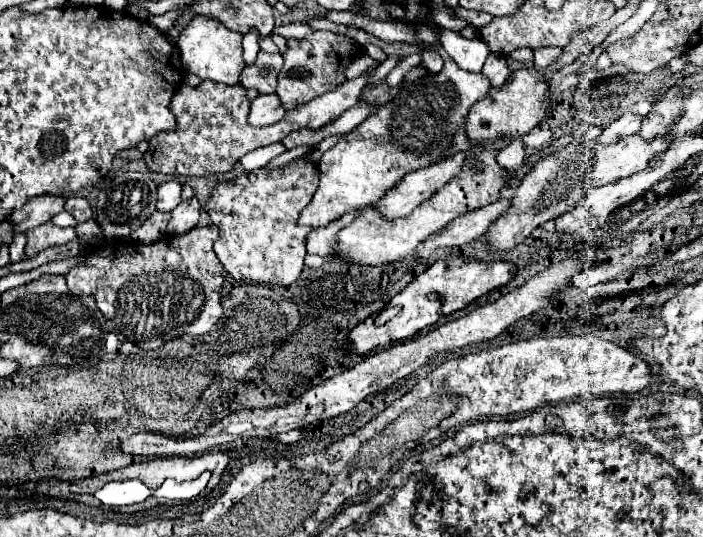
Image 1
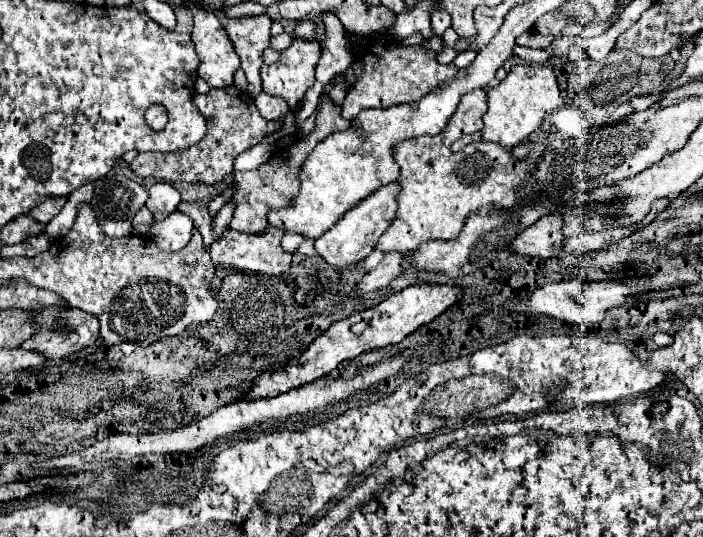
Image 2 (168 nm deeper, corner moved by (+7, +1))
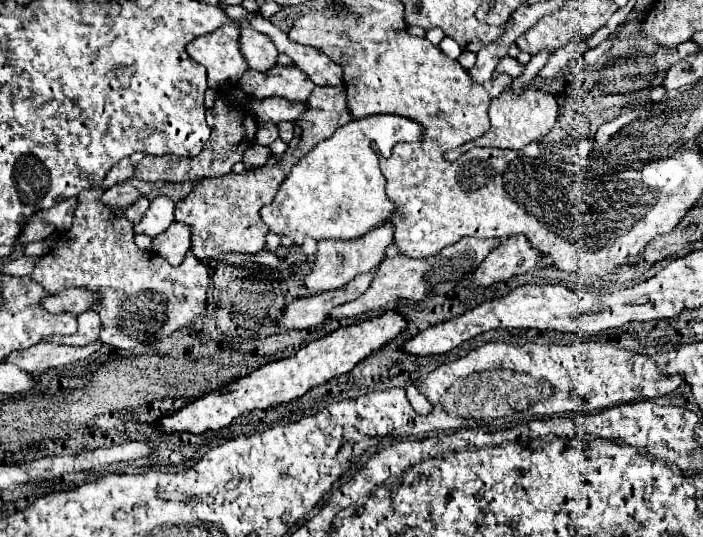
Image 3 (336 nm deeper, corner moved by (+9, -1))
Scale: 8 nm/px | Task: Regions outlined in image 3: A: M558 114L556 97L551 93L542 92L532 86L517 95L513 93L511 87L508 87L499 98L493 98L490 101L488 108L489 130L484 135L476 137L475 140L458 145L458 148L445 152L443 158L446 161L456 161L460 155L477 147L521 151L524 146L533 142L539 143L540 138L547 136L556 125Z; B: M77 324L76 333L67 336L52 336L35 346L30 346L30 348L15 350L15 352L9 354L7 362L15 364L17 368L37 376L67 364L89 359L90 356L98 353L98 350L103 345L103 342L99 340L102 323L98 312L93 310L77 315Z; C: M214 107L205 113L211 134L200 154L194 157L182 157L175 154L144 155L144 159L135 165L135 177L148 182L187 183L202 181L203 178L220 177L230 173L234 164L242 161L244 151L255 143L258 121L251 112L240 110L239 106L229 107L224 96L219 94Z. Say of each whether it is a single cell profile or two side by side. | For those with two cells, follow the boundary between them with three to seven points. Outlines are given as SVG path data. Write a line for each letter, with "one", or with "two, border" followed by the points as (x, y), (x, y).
A: one
B: two, border (48, 340), (76, 346), (91, 343), (95, 339), (98, 340)
C: one

